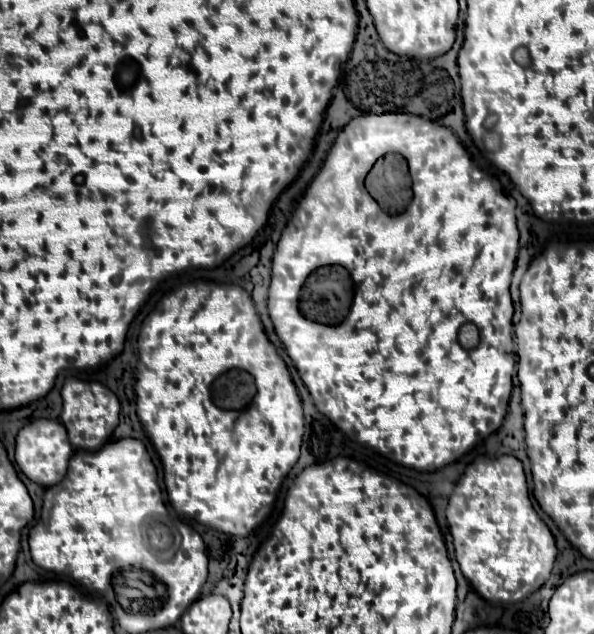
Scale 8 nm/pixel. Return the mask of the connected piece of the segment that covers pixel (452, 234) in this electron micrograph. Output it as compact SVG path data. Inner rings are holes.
M366 114L352 118L338 134L336 142L332 144L326 162L322 170L316 174L316 178L310 182L304 198L300 200L298 208L294 210L294 216L290 218L288 226L282 232L282 238L276 246L274 260L272 260L272 282L270 282L270 298L268 298L268 314L272 318L272 324L276 328L278 338L286 346L288 356L292 358L302 382L310 390L314 398L314 406L320 414L324 414L332 424L336 424L350 440L356 440L360 444L368 444L376 448L386 458L394 460L400 466L414 468L418 472L436 472L446 464L456 462L460 456L470 452L482 438L488 438L492 432L496 432L508 412L508 400L512 394L512 374L516 364L514 344L512 344L512 298L510 298L510 280L516 266L518 256L518 226L516 226L516 200L508 194L504 194L502 184L482 170L478 170L464 146L458 142L458 138L446 128L440 126L428 118L412 116L412 114ZM398 152L408 160L412 186L414 186L414 202L410 204L410 210L400 216L384 214L378 204L370 198L370 194L364 188L364 176L370 172L374 162L388 154ZM318 266L346 266L350 270L350 276L358 286L358 294L354 294L350 314L346 316L346 322L337 326L323 325L318 322L302 318L300 314L300 290L306 282L310 272L314 272ZM474 322L480 332L480 344L474 350L464 350L458 344L458 330L462 324Z

